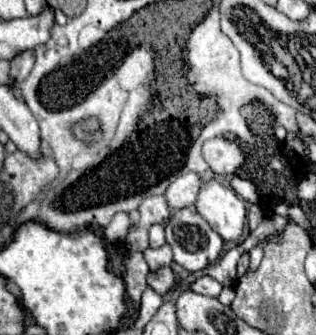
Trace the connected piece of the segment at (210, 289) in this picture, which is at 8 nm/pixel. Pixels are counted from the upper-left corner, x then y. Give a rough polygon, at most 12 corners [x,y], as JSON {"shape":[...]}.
{"shape":[[200,277],[192,291],[218,297],[222,285],[212,277]]}

